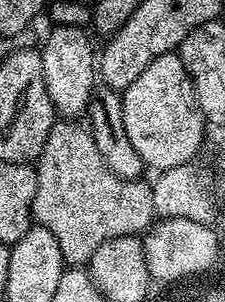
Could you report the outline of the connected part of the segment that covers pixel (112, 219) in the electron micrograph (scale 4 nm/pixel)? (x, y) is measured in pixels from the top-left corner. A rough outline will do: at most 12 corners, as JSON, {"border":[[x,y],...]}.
{"border":[[55,120],[34,221],[62,260],[149,230],[150,185],[112,172],[89,128]]}

